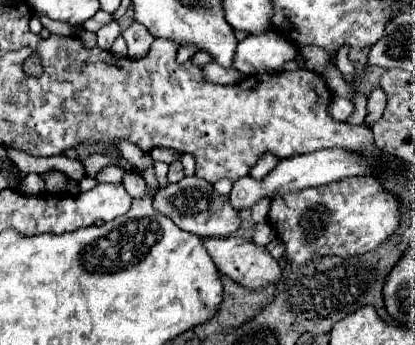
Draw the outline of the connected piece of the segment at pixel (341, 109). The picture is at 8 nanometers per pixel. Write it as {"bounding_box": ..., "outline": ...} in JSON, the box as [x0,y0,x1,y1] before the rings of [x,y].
{"bounding_box":[330,98,354,122],"outline":[[[332,98],[330,102],[330,116],[334,116],[334,120],[338,122],[346,122],[348,116],[352,114],[354,106],[348,98]]]}

